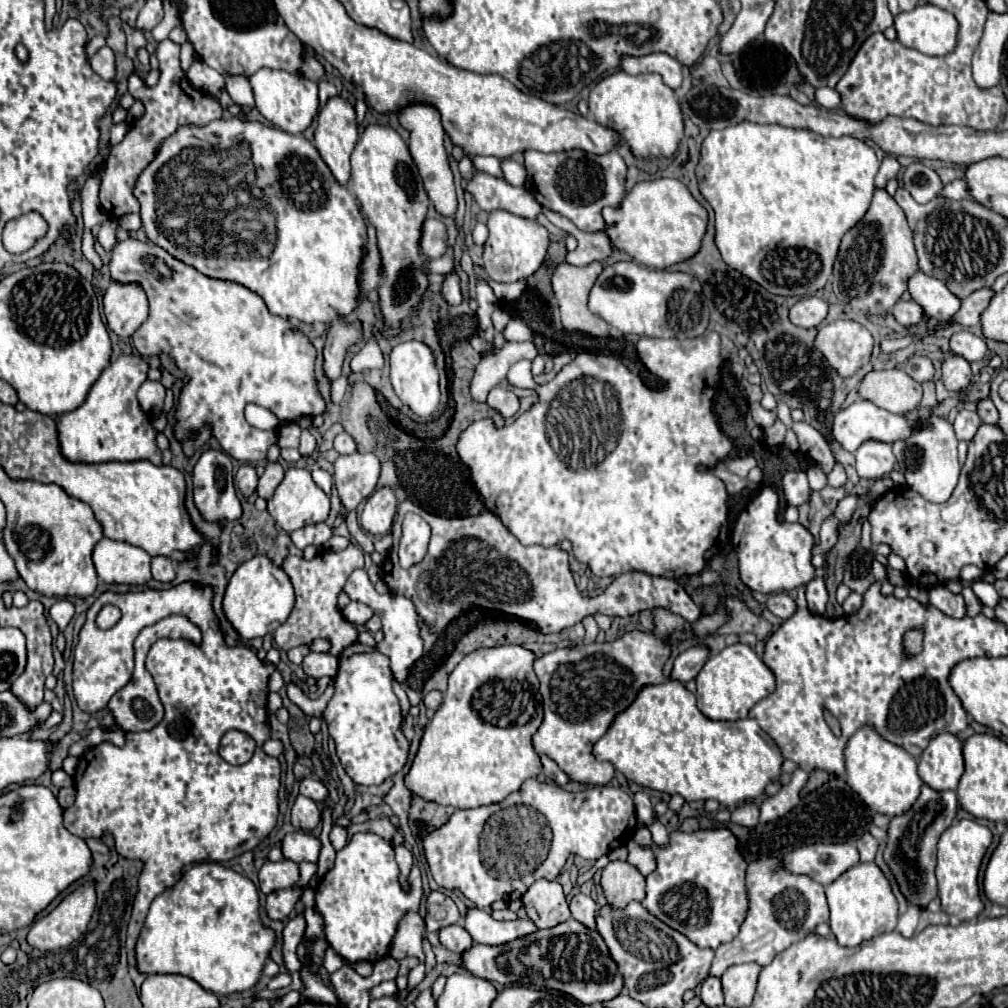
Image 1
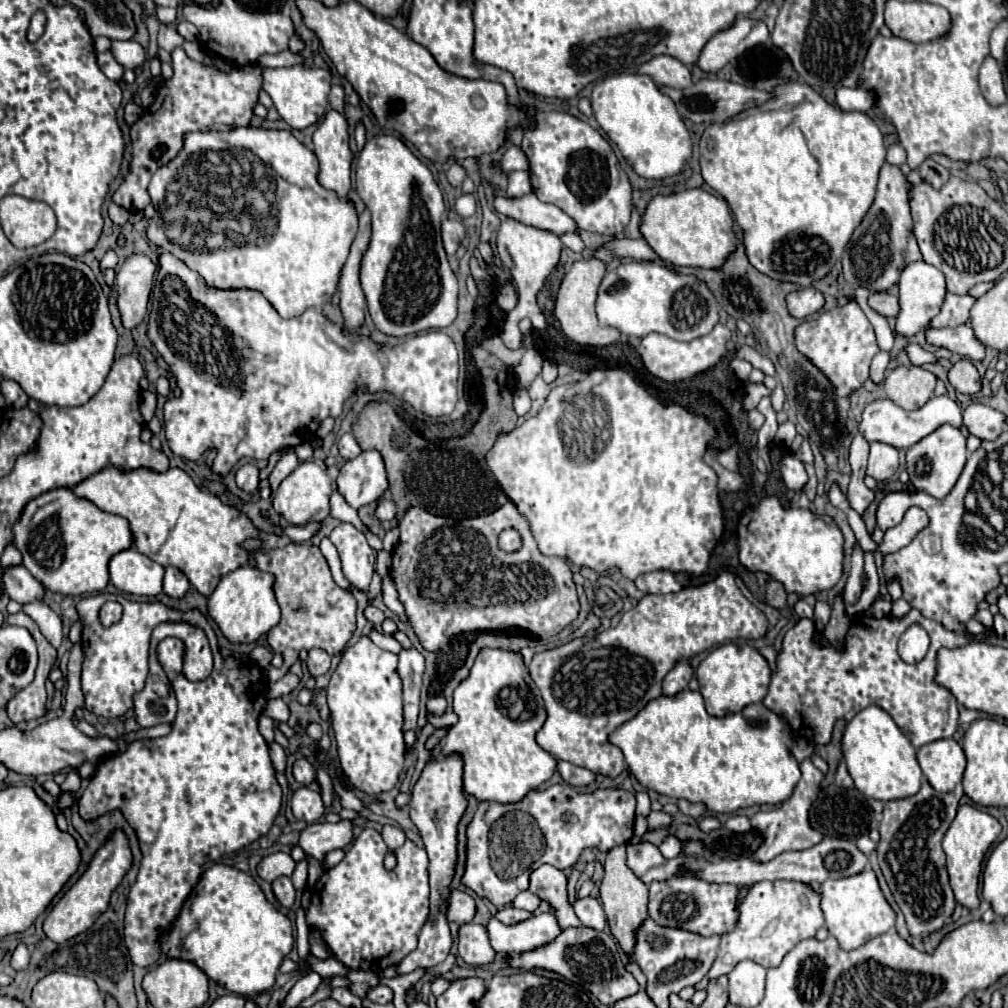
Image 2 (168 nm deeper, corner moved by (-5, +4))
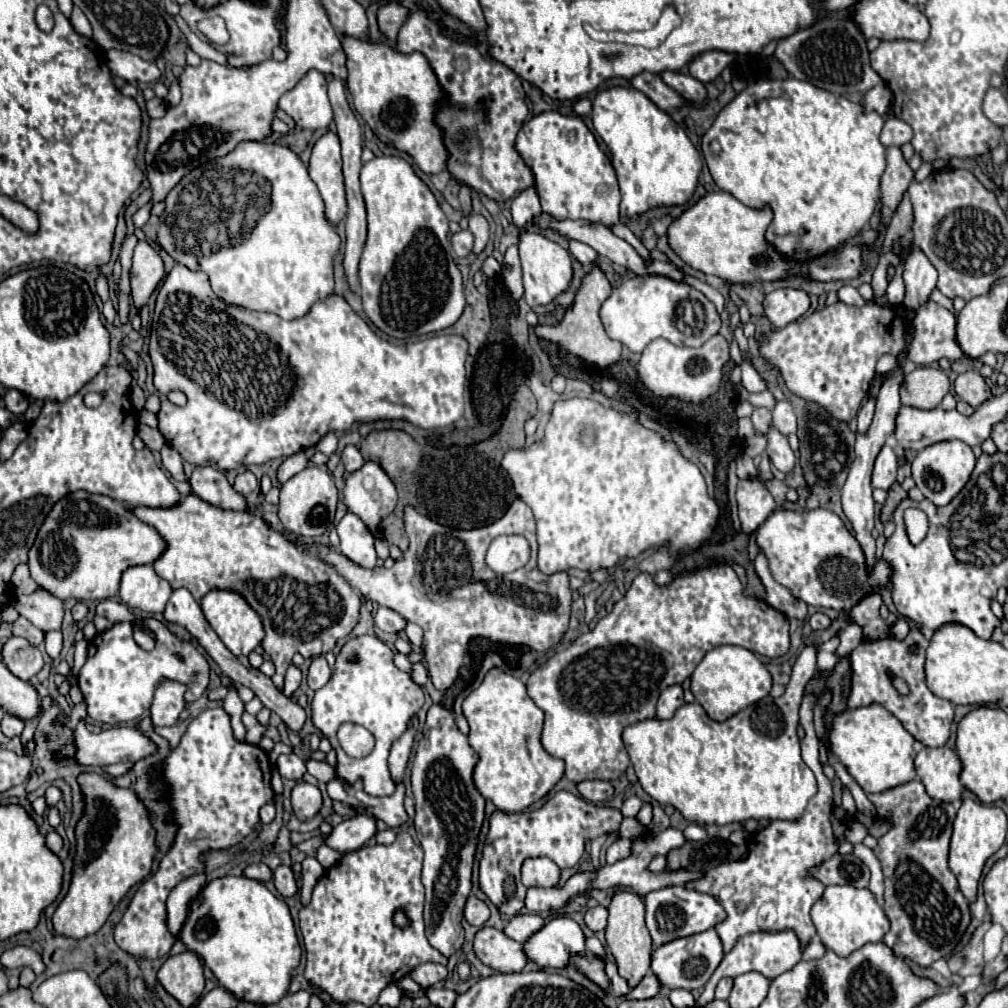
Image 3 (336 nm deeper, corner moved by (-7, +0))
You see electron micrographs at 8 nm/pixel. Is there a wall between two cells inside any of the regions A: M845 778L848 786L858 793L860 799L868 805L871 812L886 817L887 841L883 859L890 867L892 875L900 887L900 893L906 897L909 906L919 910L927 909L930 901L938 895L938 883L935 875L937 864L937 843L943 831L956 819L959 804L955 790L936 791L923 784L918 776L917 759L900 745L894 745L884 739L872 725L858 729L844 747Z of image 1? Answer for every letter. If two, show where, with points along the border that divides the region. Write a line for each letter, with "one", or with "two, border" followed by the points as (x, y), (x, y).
A: two, border (923, 784), (920, 787), (919, 794), (908, 808), (887, 819)

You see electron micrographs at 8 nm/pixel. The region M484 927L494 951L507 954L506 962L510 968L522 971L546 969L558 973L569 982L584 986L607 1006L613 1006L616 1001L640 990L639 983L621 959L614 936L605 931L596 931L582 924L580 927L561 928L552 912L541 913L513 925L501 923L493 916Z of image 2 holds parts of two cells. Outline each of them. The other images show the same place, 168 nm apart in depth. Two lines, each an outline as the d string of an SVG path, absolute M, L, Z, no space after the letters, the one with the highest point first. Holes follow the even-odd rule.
M552 912L541 913L513 925L501 923L493 916L484 927L487 929L490 945L497 954L514 955L549 944L549 941L560 936L562 929Z
M581 924L580 927L562 928L560 936L556 937L556 940L549 941L549 944L545 944L541 948L518 955L507 954L506 962L508 967L522 971L546 969L558 973L569 982L584 986L602 1004L613 1006L616 1001L634 995L640 990L639 983L630 973L629 967L623 963L621 956L614 936Z

